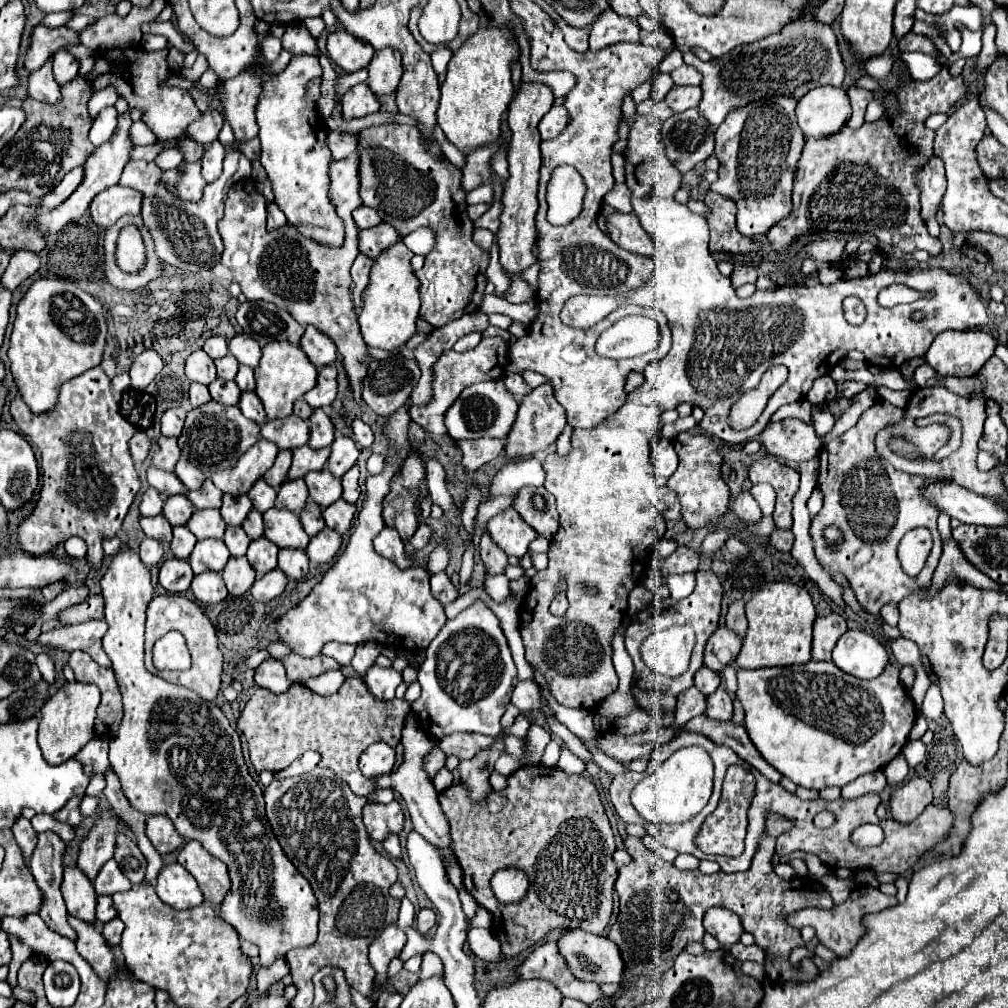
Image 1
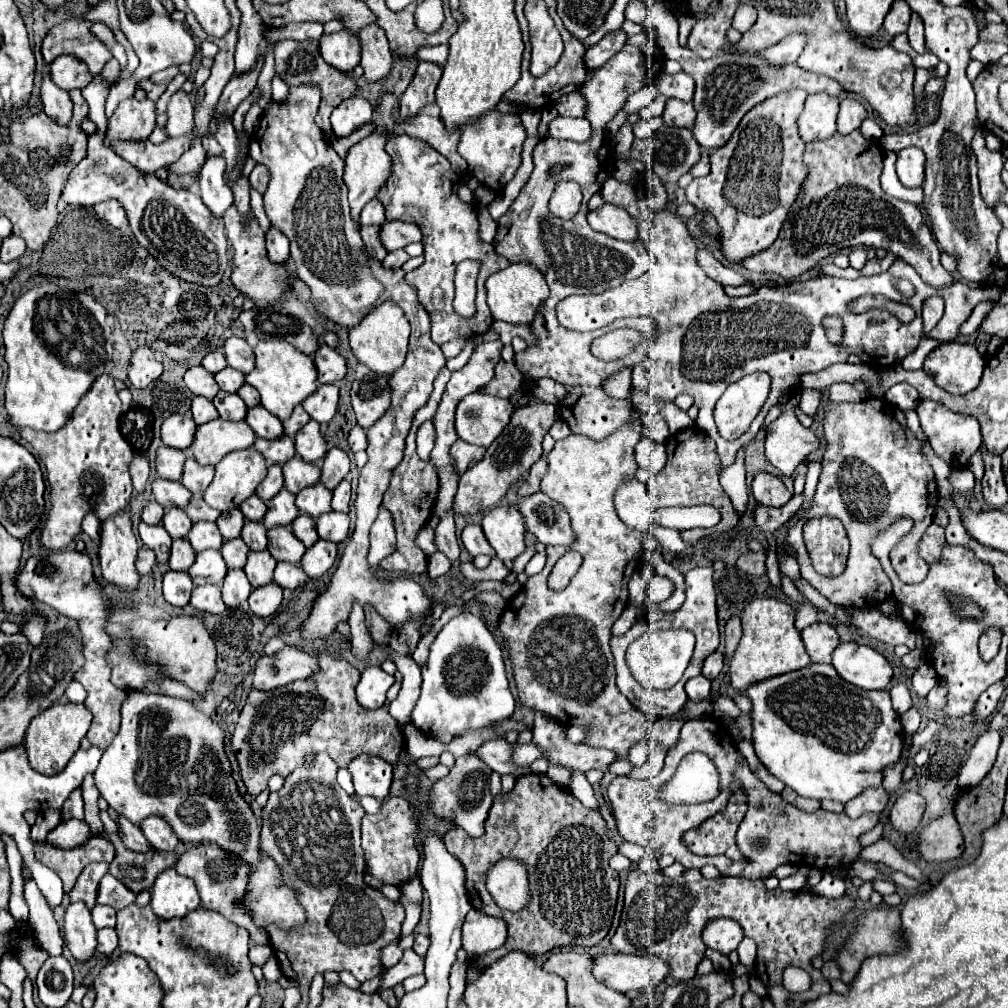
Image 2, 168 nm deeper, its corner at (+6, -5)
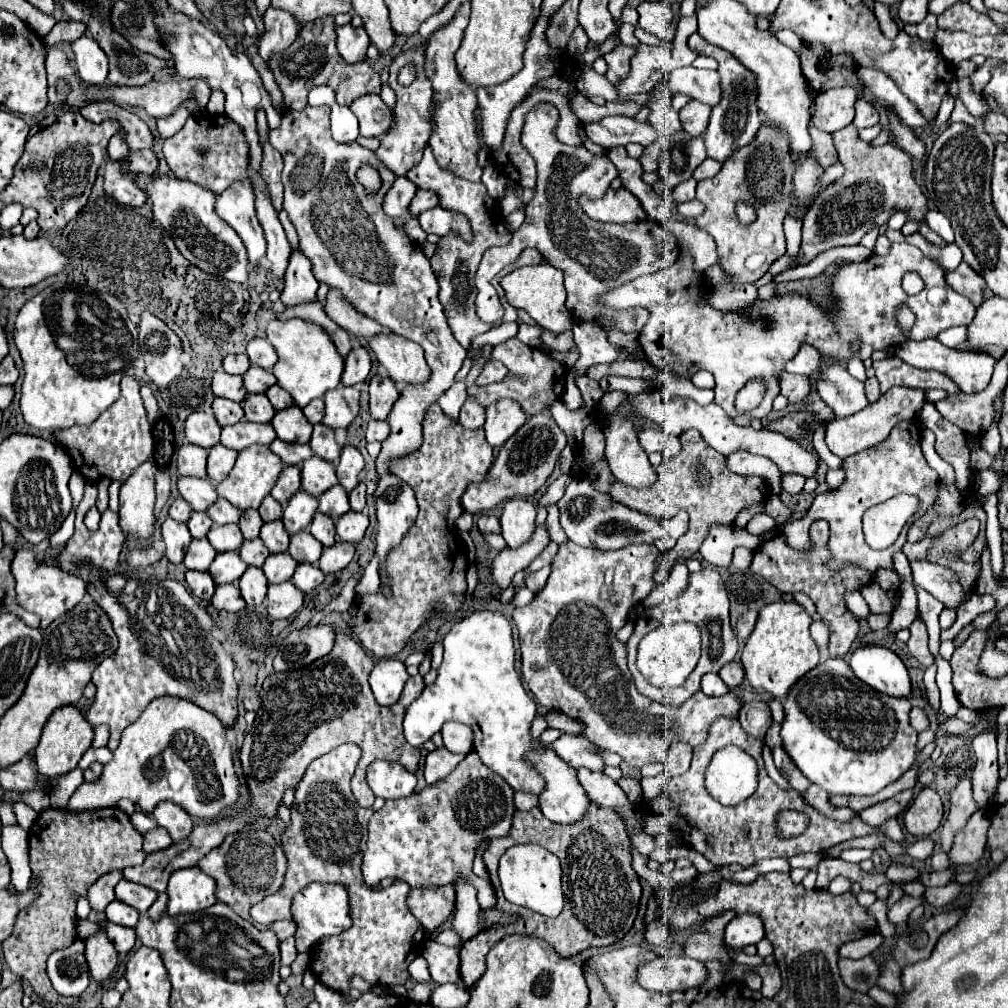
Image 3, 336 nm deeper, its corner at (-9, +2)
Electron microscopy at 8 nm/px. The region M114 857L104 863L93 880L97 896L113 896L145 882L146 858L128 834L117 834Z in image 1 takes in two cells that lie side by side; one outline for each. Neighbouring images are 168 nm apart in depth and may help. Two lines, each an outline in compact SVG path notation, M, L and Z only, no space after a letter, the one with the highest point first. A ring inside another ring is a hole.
M117 834L115 843L113 858L118 863L118 868L130 880L132 886L139 886L139 883L145 882L146 858L128 834Z
M114 858L104 863L101 868L101 871L98 871L96 878L93 880L97 896L113 896L119 892L130 890L132 884L123 875L122 870L118 868L118 863L116 863Z

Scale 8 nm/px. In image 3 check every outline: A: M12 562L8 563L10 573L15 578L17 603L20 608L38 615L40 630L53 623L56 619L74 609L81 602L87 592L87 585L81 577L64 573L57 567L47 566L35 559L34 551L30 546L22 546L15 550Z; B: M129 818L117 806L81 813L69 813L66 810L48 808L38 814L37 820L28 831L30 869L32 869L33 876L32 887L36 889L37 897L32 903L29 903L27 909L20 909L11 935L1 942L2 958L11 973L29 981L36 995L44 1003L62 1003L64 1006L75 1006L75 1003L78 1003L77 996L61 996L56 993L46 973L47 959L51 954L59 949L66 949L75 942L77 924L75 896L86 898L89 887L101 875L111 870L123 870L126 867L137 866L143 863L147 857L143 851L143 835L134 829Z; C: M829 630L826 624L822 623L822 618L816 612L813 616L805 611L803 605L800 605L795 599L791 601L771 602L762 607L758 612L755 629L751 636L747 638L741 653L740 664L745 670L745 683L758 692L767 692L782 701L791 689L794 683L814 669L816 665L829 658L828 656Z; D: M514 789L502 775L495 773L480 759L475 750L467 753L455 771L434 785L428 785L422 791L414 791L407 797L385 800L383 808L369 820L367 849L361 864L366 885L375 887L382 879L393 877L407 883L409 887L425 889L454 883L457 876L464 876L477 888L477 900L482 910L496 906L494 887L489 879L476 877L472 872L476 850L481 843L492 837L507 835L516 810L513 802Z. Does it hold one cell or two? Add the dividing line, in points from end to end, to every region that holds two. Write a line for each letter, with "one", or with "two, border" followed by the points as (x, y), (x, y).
A: one
B: one
C: two, border (812, 616), (808, 629), (823, 658)
D: one

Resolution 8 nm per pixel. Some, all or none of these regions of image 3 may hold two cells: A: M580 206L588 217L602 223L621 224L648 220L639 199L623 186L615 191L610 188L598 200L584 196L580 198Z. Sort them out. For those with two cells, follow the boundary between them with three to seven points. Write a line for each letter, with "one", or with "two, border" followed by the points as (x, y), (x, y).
A: one

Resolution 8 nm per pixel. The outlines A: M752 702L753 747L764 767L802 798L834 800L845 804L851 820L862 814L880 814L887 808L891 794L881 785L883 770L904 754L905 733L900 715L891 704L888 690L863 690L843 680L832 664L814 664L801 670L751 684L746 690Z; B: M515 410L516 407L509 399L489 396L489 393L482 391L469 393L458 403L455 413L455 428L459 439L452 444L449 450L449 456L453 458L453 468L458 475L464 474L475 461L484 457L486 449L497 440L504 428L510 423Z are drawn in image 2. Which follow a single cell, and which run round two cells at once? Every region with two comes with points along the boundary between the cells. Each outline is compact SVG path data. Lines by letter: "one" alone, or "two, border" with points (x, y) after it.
A: two, border (880, 785), (868, 787), (845, 804)
B: two, border (459, 439), (461, 438), (485, 449)

